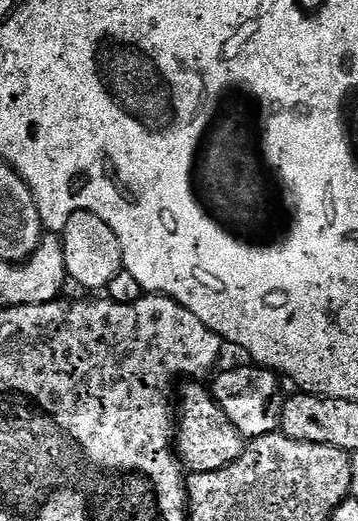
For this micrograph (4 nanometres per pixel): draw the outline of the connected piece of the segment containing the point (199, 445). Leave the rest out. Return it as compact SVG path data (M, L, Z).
M183 383L177 389L177 456L184 470L191 473L221 471L242 455L245 438L229 423L229 415L217 402L215 394L203 383Z

